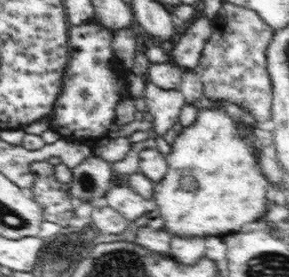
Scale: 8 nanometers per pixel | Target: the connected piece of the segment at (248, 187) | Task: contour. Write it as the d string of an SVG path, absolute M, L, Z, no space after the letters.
M225 100L214 101L214 107L211 109L201 109L195 122L191 125L184 127L180 134L176 137L176 140L171 144L171 151L165 155L167 162L167 171L164 178L160 182L155 183L153 199L158 206L158 212L160 212L160 218L164 220L164 228L172 234L172 236L181 236L182 238L190 238L190 236L196 236L205 238L208 236L226 236L226 234L232 234L234 232L243 232L245 229L256 225L256 220L260 218L262 212L268 208L266 198L266 186L269 182L262 174L262 171L257 165L257 152L260 150L258 142L255 140L255 136L251 134L250 128L256 125L256 120L245 108L240 108L238 104L233 102L226 102Z

